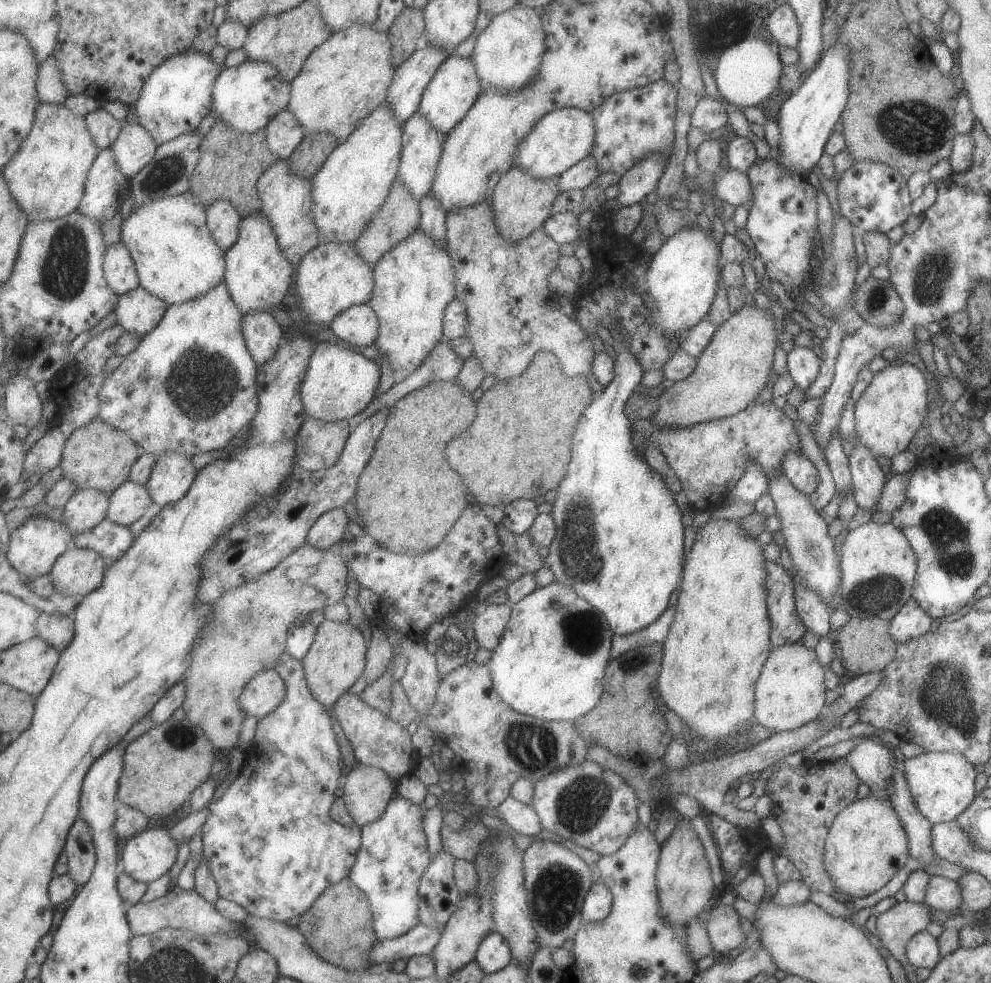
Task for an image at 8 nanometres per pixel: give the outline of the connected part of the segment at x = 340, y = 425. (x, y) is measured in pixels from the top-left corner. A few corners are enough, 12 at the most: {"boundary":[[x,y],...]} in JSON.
{"boundary":[[310,417],[298,436],[297,464],[314,472],[342,460],[351,419]]}

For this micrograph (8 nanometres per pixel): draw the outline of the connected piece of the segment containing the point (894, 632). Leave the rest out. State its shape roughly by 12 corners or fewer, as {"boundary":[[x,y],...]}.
{"boundary":[[914,599],[894,615],[890,636],[898,643],[921,637],[934,619]]}

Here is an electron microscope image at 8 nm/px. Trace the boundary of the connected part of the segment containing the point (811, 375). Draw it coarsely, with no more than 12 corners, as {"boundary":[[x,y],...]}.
{"boundary":[[811,347],[787,354],[795,384],[806,391],[818,376],[821,359]]}

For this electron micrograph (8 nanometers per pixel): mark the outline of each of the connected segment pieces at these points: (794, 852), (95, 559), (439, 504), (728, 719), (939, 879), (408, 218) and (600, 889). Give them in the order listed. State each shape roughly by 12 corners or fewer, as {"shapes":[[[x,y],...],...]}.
{"shapes":[[[846,757],[776,764],[764,794],[781,853],[813,892],[853,902],[823,856],[862,782]],[[73,545],[51,576],[64,596],[86,597],[109,566],[98,550]],[[458,380],[392,407],[356,500],[396,554],[438,548],[470,506],[444,454],[476,422]],[[698,527],[657,688],[702,740],[753,722],[764,547]],[[931,876],[925,903],[940,912],[963,910],[958,881]],[[397,179],[356,243],[377,265],[423,225],[421,201]],[[594,880],[584,904],[586,925],[613,910],[613,891]]]}

